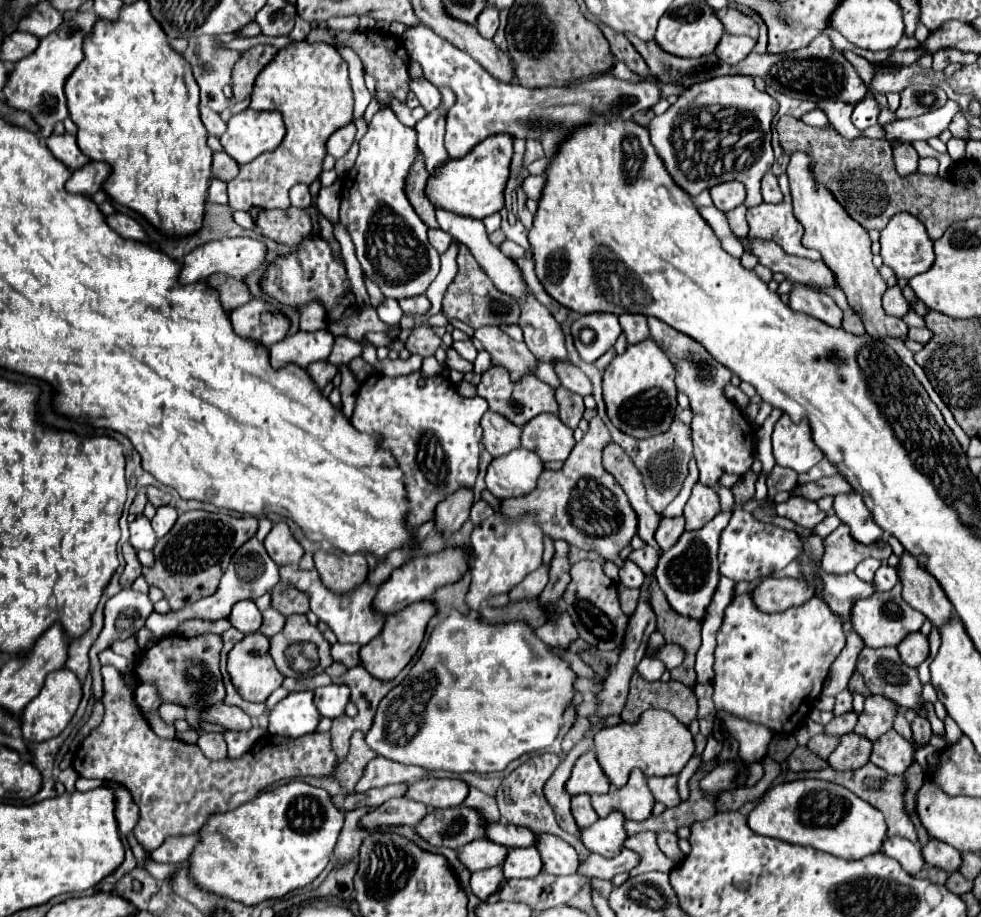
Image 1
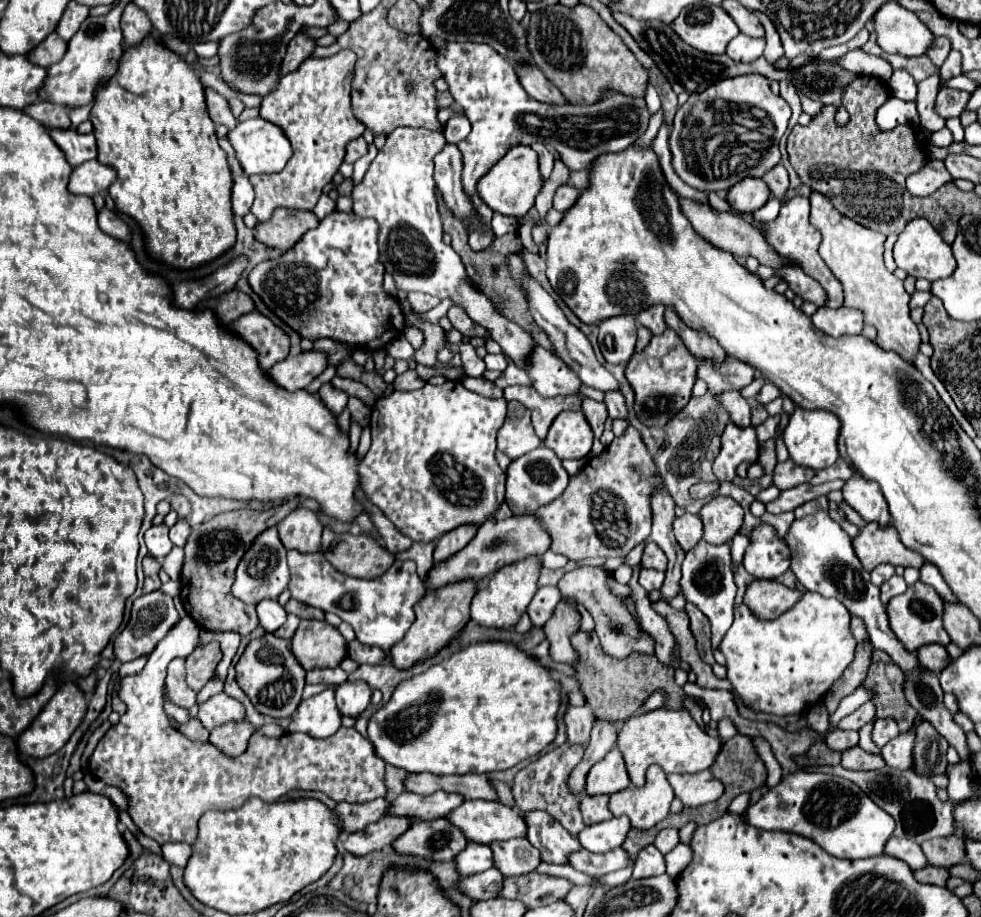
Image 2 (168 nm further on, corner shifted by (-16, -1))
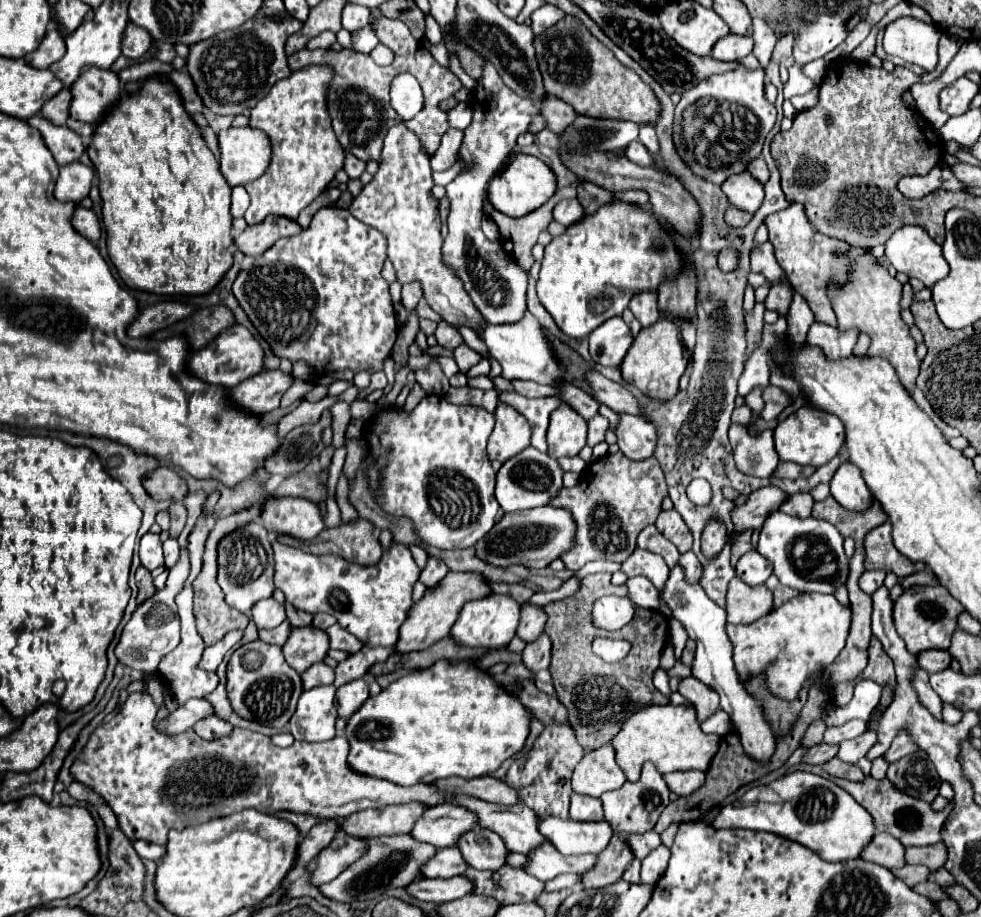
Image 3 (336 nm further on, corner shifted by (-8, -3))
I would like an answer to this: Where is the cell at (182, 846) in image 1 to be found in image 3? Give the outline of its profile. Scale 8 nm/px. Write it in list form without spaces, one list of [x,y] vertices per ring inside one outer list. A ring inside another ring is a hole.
[[[136,840],[136,842],[134,842],[134,848],[136,848],[136,852],[138,852],[142,858],[154,860],[154,862],[162,860],[162,858],[164,858],[164,852],[166,852],[164,846],[158,846],[158,844],[152,844],[152,842],[146,842],[146,840]]]

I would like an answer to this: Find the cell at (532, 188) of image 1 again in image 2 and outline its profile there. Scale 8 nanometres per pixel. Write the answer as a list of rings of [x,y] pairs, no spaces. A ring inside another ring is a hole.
[[[564,184],[564,186],[558,188],[558,192],[556,192],[556,196],[554,196],[554,208],[564,214],[568,208],[572,208],[572,206],[576,204],[578,196],[580,196],[580,190],[576,190],[576,188],[570,186],[570,184]]]

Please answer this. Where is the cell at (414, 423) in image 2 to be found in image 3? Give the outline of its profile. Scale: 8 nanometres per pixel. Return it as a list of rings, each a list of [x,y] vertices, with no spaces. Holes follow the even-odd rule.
[[[424,396],[412,412],[396,406],[376,414],[364,432],[374,460],[364,474],[378,506],[394,518],[410,518],[416,536],[428,546],[442,550],[474,546],[474,542],[494,526],[494,516],[498,512],[498,502],[494,498],[496,472],[486,454],[486,440],[494,430],[494,420],[494,414],[486,408],[458,406],[444,400],[444,396]]]

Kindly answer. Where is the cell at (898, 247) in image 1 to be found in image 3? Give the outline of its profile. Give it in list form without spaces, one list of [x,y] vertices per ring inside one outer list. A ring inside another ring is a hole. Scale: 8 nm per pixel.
[[[920,226],[896,230],[886,242],[886,256],[898,272],[922,280],[928,288],[948,276],[948,262],[942,256],[942,248]]]

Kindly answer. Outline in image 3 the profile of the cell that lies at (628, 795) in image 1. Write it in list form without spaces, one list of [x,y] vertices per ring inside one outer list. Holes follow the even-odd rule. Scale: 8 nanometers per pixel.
[[[646,762],[642,768],[642,776],[638,782],[626,782],[622,788],[606,792],[600,796],[604,804],[604,818],[610,822],[616,834],[636,834],[636,832],[648,832],[658,822],[658,816],[668,806],[670,790],[666,782],[662,780],[662,774],[654,768],[652,762]]]

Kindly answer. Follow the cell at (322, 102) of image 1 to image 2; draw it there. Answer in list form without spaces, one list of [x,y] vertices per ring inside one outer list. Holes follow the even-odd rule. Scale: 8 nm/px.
[[[342,50],[340,54],[328,58],[306,58],[296,72],[280,78],[272,94],[262,98],[260,116],[284,130],[294,154],[282,172],[250,176],[256,192],[252,214],[260,222],[268,220],[280,206],[312,210],[322,194],[322,188],[338,172],[346,154],[346,144],[362,136],[364,126],[352,118],[350,108],[350,82],[354,64],[356,54],[352,54],[352,50]]]

